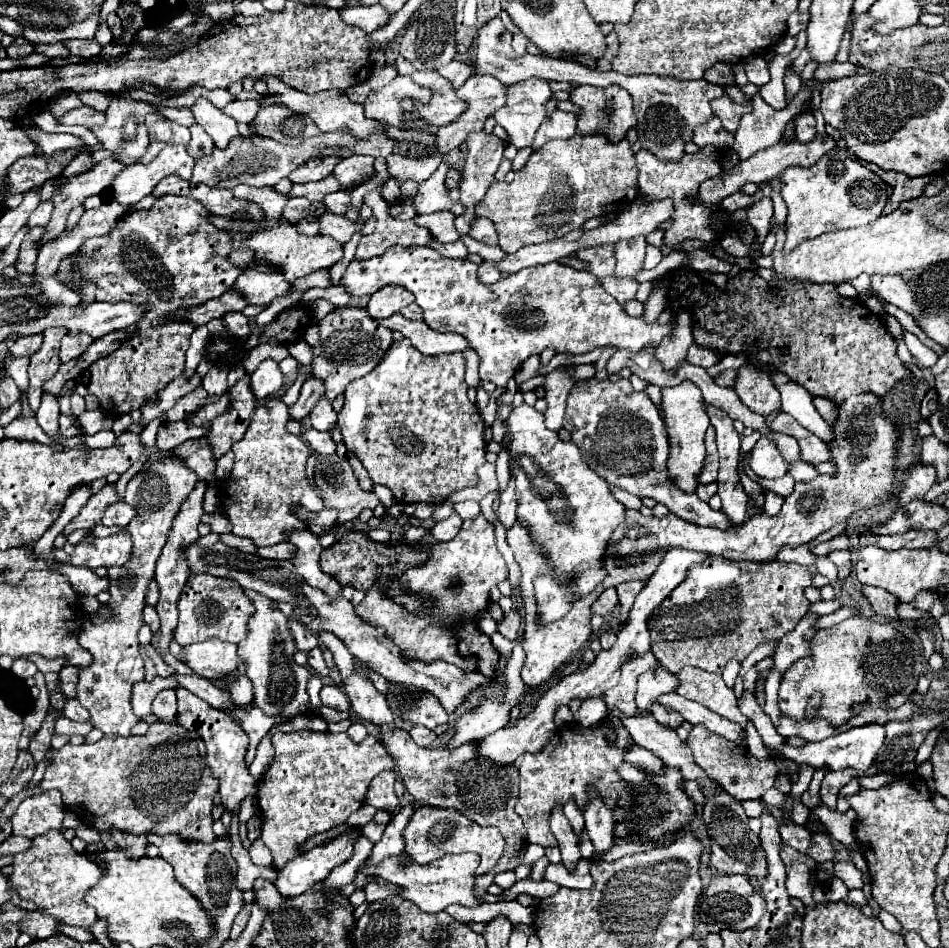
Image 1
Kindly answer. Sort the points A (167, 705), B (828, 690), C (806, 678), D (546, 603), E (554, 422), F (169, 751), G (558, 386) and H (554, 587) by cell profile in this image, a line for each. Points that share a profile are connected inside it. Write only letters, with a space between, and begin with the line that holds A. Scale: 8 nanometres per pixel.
A
B C
D H
E G
F

